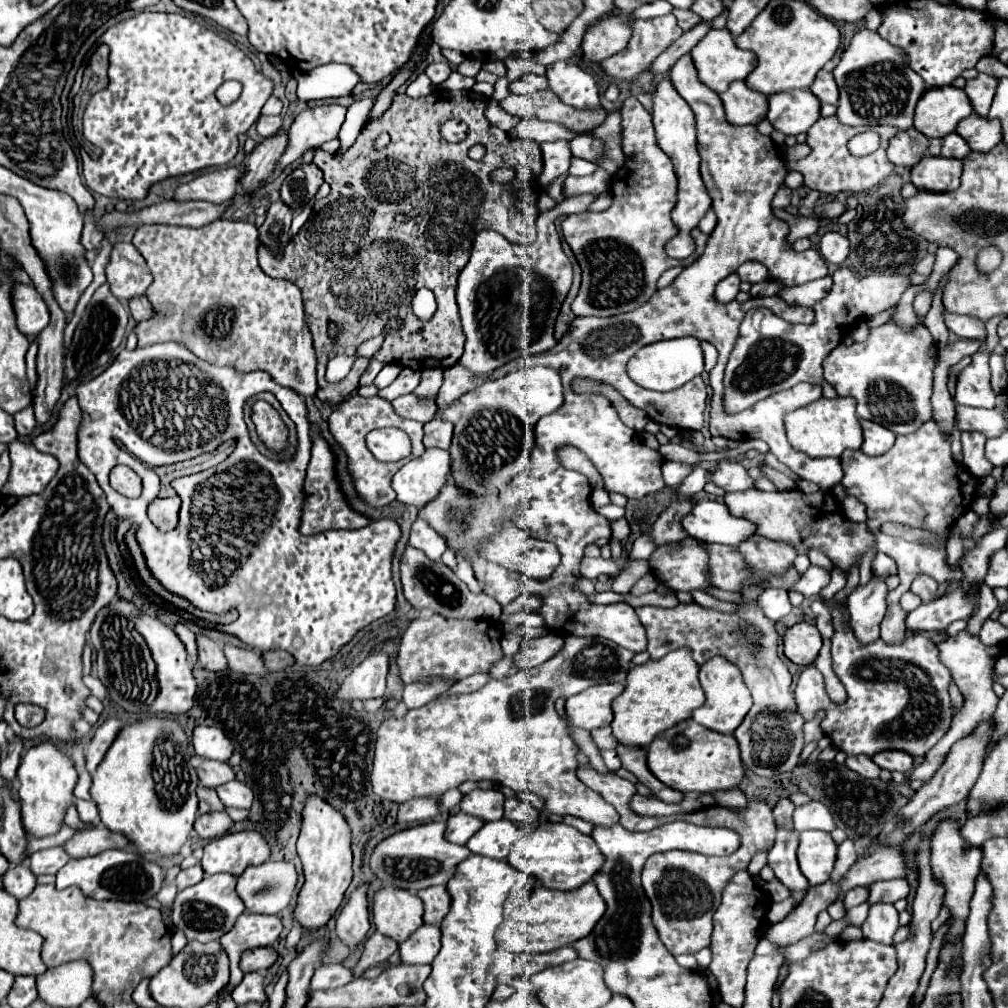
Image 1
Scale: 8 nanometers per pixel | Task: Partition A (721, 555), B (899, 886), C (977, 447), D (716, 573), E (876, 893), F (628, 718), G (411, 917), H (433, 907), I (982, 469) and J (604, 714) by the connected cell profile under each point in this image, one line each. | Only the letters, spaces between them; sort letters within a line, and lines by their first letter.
A D
B E
C I
F
G
H
J

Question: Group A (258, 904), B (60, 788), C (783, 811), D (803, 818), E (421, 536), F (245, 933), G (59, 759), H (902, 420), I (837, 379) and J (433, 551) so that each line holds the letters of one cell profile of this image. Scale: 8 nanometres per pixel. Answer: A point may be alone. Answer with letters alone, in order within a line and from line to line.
A
B G
C
D
E J
F
H I

